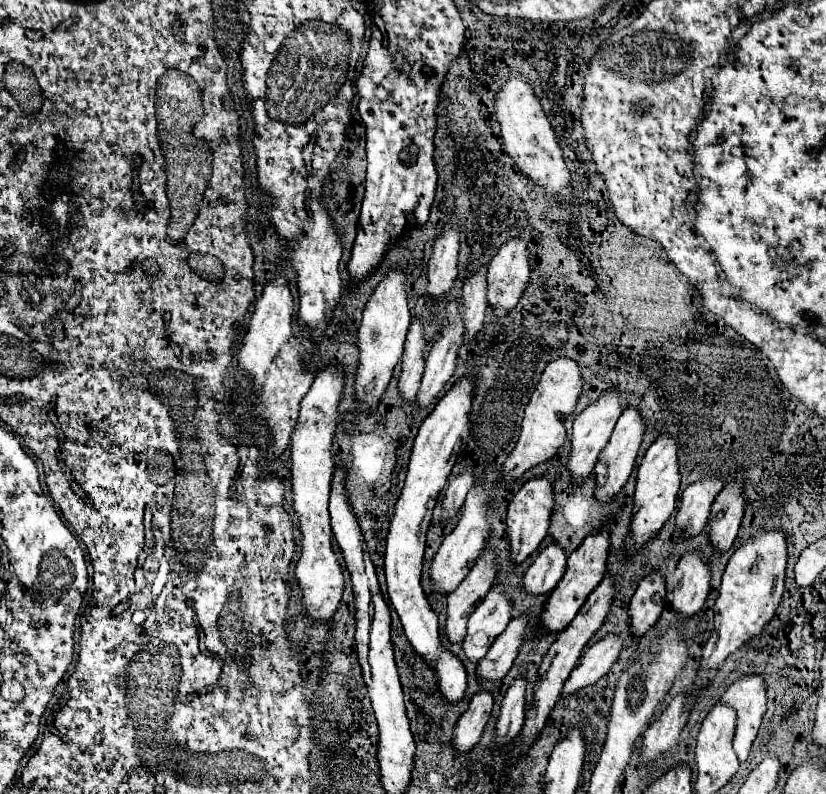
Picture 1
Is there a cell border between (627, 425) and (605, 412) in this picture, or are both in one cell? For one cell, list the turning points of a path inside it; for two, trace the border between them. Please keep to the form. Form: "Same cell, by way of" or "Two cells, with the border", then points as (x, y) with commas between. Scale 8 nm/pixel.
Two cells, with the border (593, 473), (598, 457), (608, 446), (619, 416), (625, 409)

